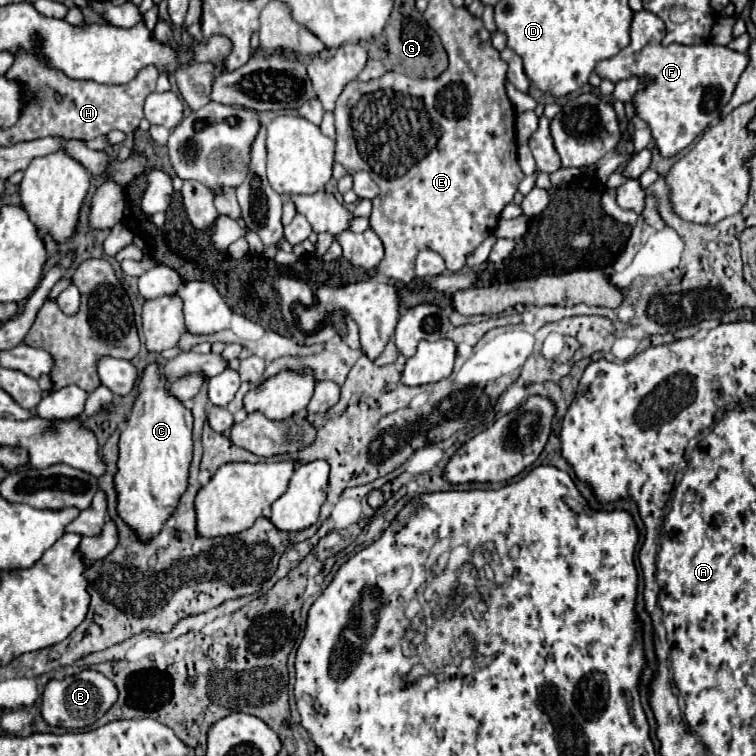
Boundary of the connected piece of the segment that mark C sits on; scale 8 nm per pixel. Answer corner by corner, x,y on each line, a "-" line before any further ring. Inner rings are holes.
157,364
147,366
139,382
139,396
119,438
117,474
113,478
117,514
141,542
149,542
161,532
187,488
193,450
191,428
193,414
169,394
169,388
163,388
163,370

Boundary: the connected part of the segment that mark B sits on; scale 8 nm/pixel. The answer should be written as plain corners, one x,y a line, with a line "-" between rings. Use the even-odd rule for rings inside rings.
83,670
77,676
67,676
63,680
51,680
43,690
41,714
49,726
59,728
85,728
95,724
117,700
115,684
95,670

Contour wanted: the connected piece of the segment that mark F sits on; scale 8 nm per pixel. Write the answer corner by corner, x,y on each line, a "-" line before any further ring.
641,10
641,12
633,12
633,20
631,20
631,42
629,46
625,46
619,54
615,54
613,58
601,60
595,68
595,72
599,74
599,78
611,80
613,84
619,80
627,80
627,78
651,78
651,82
641,88
639,92
633,94
631,104
635,106
635,116
639,116
643,122
647,122
653,142
659,148
661,156
671,158
675,154
679,154
681,150
685,150
705,128
713,126
719,122
721,116
721,108
731,100
733,90
737,86
737,80
743,72
743,68
747,66
747,54
739,54
729,50
727,46
717,46
717,44
697,44
697,46
663,46
661,40
665,36
665,24
661,18
655,20
655,14
649,10

